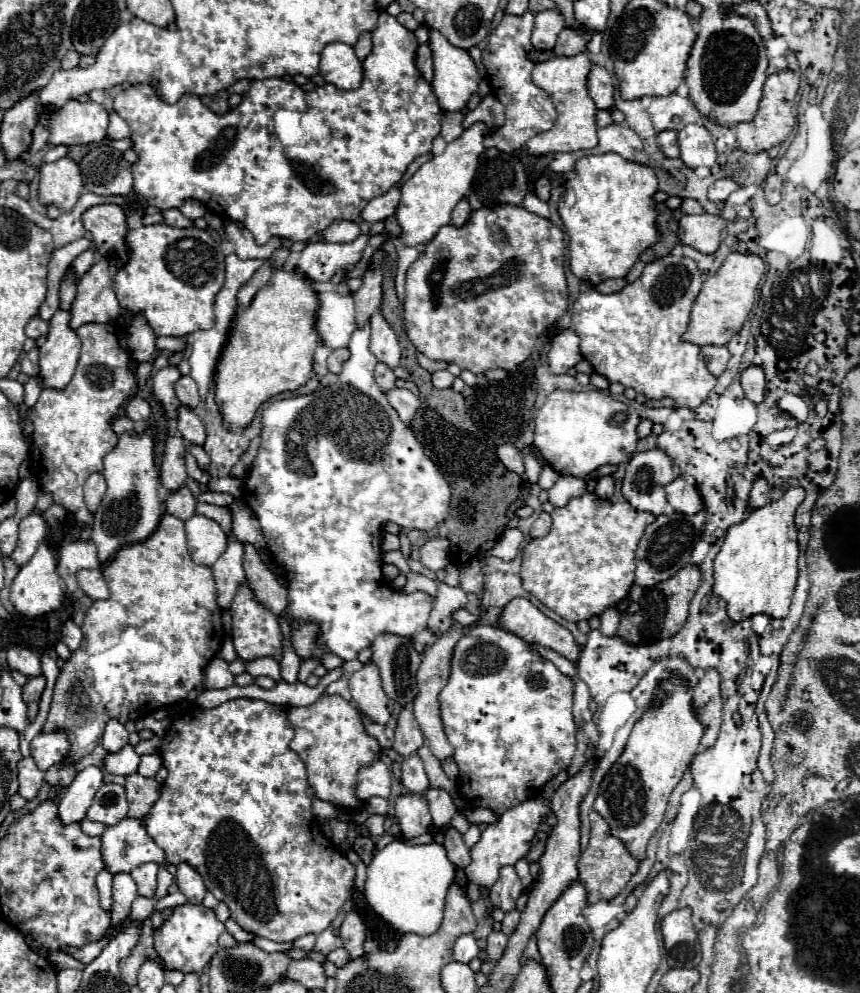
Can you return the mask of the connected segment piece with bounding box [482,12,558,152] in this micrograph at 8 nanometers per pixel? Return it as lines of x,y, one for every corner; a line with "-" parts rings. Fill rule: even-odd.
524,12
520,16
504,14
502,22
494,28
494,32
490,34
490,40
482,52
482,62
486,66
488,80
492,84
492,92
506,106
506,122
502,128
498,128
490,136
490,144
504,152
514,152
514,150
522,148
532,136
550,130
558,116
556,106
554,106
552,98
548,96
548,92
544,92
542,88
538,88
532,82
532,70
536,66
530,60
530,52
534,50
532,42
530,42
532,28
534,28
532,12

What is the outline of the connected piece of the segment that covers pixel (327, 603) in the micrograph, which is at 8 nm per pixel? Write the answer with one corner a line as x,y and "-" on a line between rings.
366,322
364,326
358,326
352,332
352,338
350,338
350,344
348,344
350,358
346,360
346,364
344,364
344,368
340,372
340,378
338,378
338,382
334,386
320,388
320,390
316,390
314,394
308,394
308,396
276,400
262,412
262,434
260,434
262,442
260,442
260,450
258,450
256,460
254,460
254,466
252,466
252,470
250,470
248,478
246,478
246,484
244,484
244,500
252,508
254,516
258,518
262,534
264,534
266,544
268,544
268,550
274,556
274,562
284,570
286,580
290,584
290,588
288,588
288,602
290,602
288,604
288,614
294,620
318,622
320,628
322,628
322,636
318,638
318,642
328,646
330,652
338,654
342,660
354,660
358,656
358,652
362,648
368,648
374,642
374,638
378,634
382,634
382,632
398,634
398,636
408,636
410,638
416,632
426,628
426,622
428,622
428,616
430,616
434,600
428,594
424,594
424,592
412,592
412,594
398,592
384,580
384,576
382,576
380,532
382,532
384,522
388,522
388,520
396,522
398,526
408,528
408,530
416,528
416,530
430,532
440,522
448,520
448,516
450,516
450,500
452,500
452,490
450,490
448,480
438,472
436,464
424,454
424,450
418,444
418,440
414,438
412,430
400,422
396,410
388,404
386,396
380,392
380,388
378,388
376,380
374,380
374,366
378,364
378,360
368,354
370,352
368,344
370,344
370,322

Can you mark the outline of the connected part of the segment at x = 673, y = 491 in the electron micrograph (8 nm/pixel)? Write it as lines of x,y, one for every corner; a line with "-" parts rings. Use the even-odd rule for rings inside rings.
678,476
672,484
666,486
668,502
676,512
682,514
698,514
704,510
704,500
700,494
700,488
696,484
690,484
684,480
684,476

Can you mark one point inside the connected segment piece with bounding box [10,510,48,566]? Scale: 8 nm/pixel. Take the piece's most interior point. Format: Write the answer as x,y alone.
33,528

